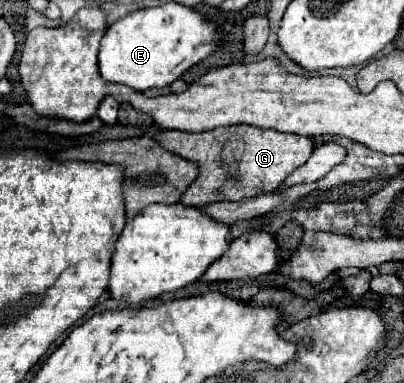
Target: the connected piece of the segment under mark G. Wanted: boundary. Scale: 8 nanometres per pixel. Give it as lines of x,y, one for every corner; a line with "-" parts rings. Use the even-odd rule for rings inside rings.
246,124
216,128
200,134
166,130
152,138
164,150
174,152
180,158
198,164
198,178
188,186
186,194
180,198
184,206
196,206
196,208
220,200
244,200
244,198
254,198
256,194
270,194
278,190
286,180
286,176
290,176
298,166
302,166
314,150
314,142
308,136
282,134
276,130
264,130
-
236,148
242,148
238,170
236,170

